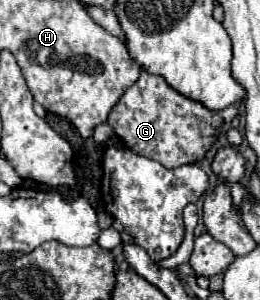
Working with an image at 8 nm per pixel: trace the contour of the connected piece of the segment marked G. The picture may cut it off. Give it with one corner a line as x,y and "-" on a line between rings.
141,70
139,80
119,98
109,112
107,124
135,154
157,160
165,168
199,162
215,142
223,118
175,92
161,76

